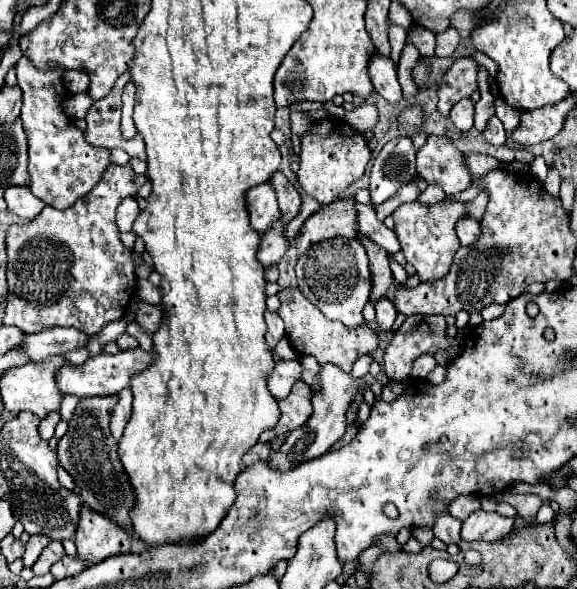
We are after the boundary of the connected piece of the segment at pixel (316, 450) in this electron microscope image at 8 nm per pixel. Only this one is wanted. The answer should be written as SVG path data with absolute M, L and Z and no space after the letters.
M322 364L318 372L318 390L312 390L312 398L310 398L312 410L314 410L312 416L308 418L304 426L292 430L290 436L284 440L284 444L276 452L270 454L270 464L276 470L290 470L298 466L298 462L306 462L306 460L326 454L330 446L338 442L338 438L344 436L346 426L348 426L346 424L348 406L360 392L362 384L364 384L364 378L354 378L350 372L344 372L336 364Z

